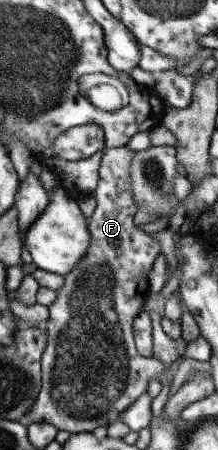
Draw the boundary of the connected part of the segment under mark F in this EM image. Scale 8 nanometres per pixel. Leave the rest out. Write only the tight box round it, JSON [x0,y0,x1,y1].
[19,146,169,433]

